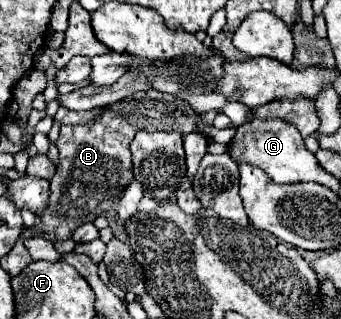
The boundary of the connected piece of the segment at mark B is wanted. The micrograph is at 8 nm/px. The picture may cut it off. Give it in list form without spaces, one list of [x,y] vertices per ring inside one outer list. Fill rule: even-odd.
[[[156,89],[150,91],[140,91],[140,95],[132,95],[132,99],[124,99],[120,103],[112,103],[108,107],[108,111],[98,117],[94,123],[88,125],[62,125],[60,129],[60,137],[56,141],[56,147],[60,151],[60,163],[56,169],[56,175],[50,181],[50,199],[48,199],[48,207],[44,213],[36,215],[36,223],[32,225],[34,229],[34,237],[40,237],[56,243],[56,241],[64,241],[72,235],[72,231],[82,225],[82,223],[92,223],[100,213],[106,213],[112,205],[118,203],[126,183],[132,181],[132,161],[130,161],[130,141],[132,135],[138,129],[146,129],[146,131],[180,131],[182,135],[188,135],[196,129],[196,121],[198,121],[198,113],[182,99],[174,97],[174,95],[166,95],[160,93]]]

